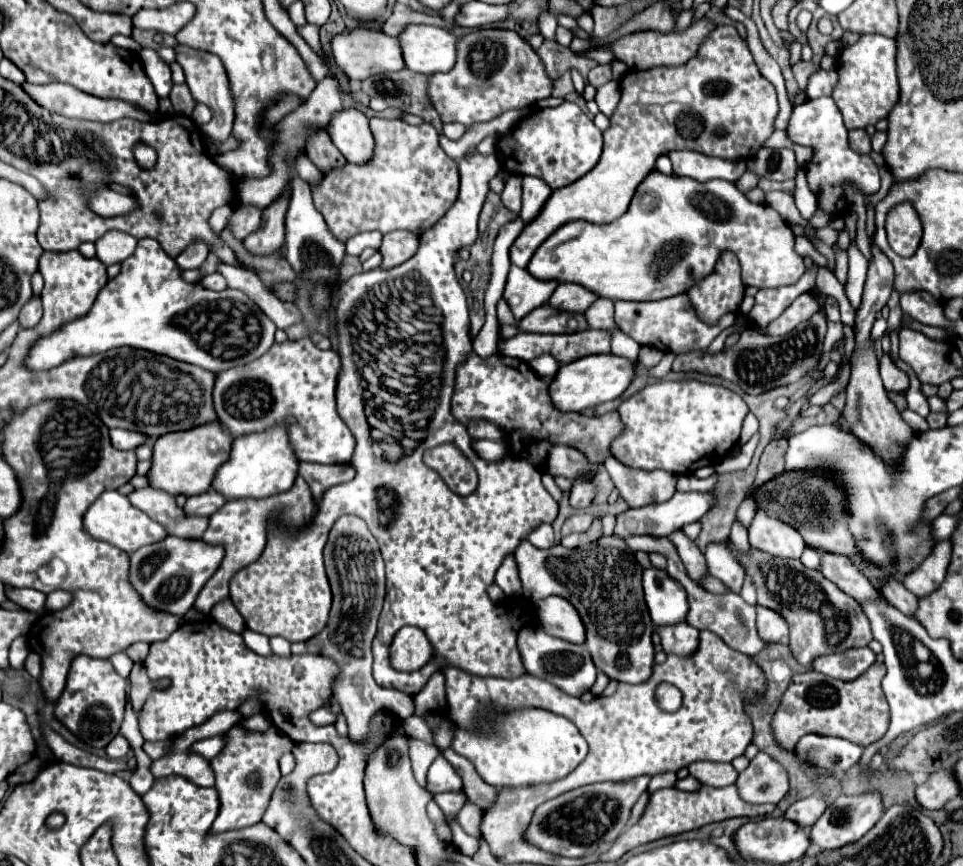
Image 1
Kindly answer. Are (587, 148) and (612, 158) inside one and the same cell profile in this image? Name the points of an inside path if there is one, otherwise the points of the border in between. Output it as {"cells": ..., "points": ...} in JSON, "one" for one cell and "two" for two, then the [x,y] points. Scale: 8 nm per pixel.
{"cells":"two","points":[[552,190],[572,185],[575,181],[581,180],[581,177],[584,177],[591,169],[598,165],[604,147],[602,132]]}

